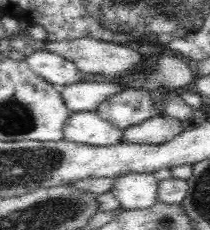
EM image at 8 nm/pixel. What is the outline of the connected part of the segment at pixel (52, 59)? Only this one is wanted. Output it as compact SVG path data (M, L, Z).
M35 51L25 60L30 69L52 85L70 85L82 82L81 71L68 59L50 51Z

